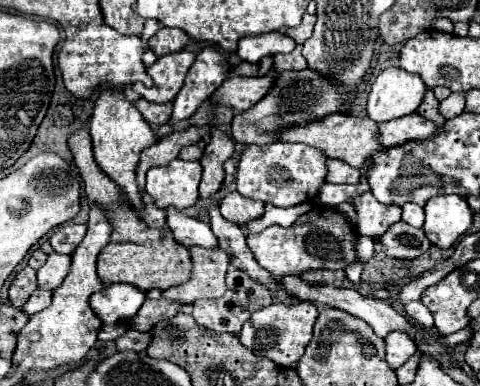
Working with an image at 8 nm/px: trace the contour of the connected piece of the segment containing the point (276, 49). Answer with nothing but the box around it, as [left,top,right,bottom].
[237,31,291,63]

